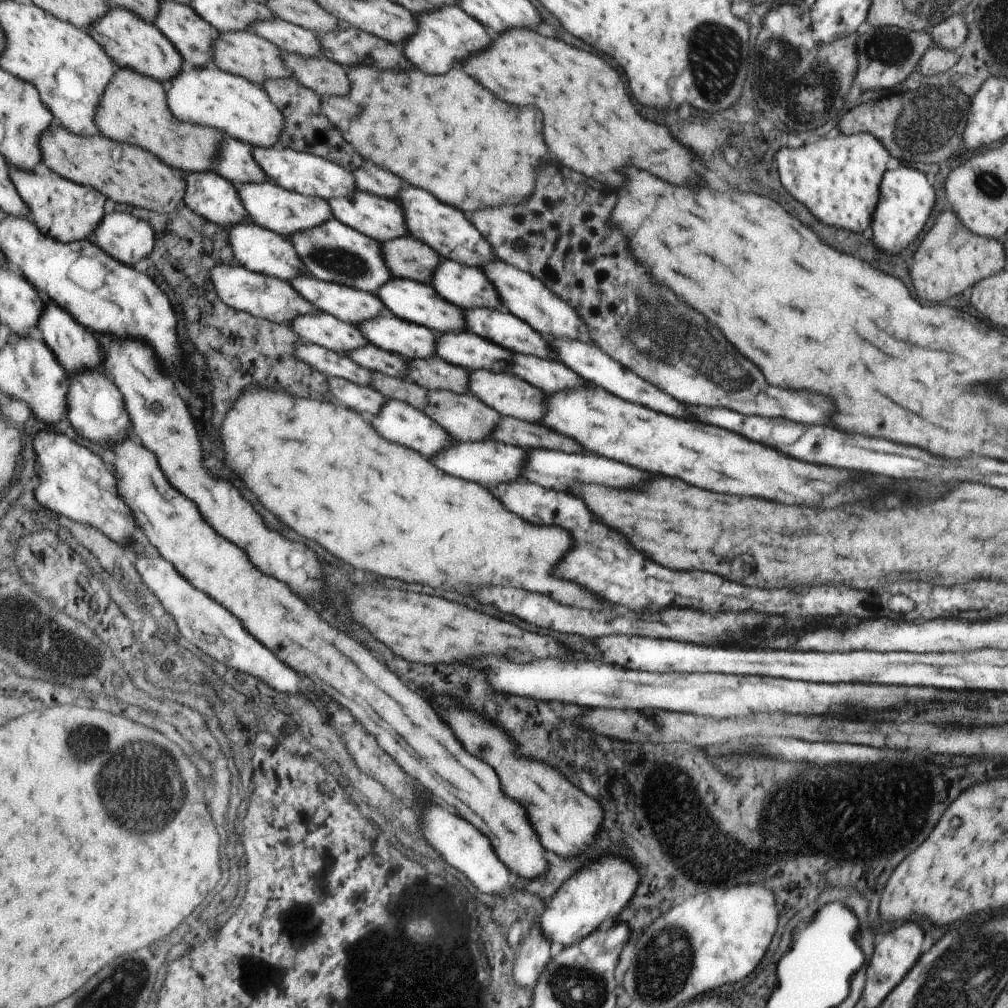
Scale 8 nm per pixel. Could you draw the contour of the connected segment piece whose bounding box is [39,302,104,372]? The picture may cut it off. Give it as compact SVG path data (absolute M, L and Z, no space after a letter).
M58 304L46 305L46 314L42 317L39 326L44 334L44 339L49 343L50 348L57 354L58 360L70 370L70 372L80 372L84 368L100 368L104 364L104 352L100 350L102 344L98 342L98 332L92 328L86 328L80 324L68 310L64 310Z

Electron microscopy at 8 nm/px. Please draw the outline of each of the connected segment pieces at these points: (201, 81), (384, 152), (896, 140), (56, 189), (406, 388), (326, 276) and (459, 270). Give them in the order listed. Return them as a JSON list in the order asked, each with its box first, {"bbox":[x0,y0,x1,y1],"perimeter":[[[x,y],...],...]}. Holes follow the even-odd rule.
[{"bbox":[168,64,286,148],"perimeter":[[[211,64],[206,68],[186,67],[168,87],[170,108],[182,121],[218,128],[258,148],[280,146],[286,130],[286,114],[270,98],[265,85]]]},{"bbox":[323,66,550,215],"perimeter":[[[370,66],[349,67],[348,70],[351,84],[354,78],[354,90],[346,96],[323,97],[323,112],[349,142],[358,146],[358,154],[394,172],[408,184],[438,194],[442,202],[458,206],[458,210],[467,215],[482,206],[518,204],[530,196],[542,156],[544,162],[550,160],[542,140],[542,114],[536,108],[510,108],[510,104],[498,98],[494,102],[490,90],[456,68],[444,76],[430,76],[420,70],[376,70]]]},{"bbox":[837,85,972,166],"perimeter":[[[926,85],[916,90],[891,92],[876,101],[852,106],[837,119],[840,132],[846,135],[868,132],[876,135],[888,147],[890,154],[902,165],[954,166],[954,158],[966,150],[966,112],[972,106],[970,98],[958,86]]]},{"bbox":[13,167,108,243],"perimeter":[[[13,167],[14,182],[32,210],[32,219],[47,235],[53,235],[65,243],[74,240],[90,241],[98,232],[98,226],[105,221],[108,197],[102,191],[86,185],[80,186],[64,178],[57,171],[43,169],[30,172]],[[48,172],[48,174],[46,174]]]},{"bbox":[371,371,429,411],"perimeter":[[[373,371],[371,387],[388,399],[407,402],[410,406],[417,407],[418,410],[424,411],[424,408],[428,406],[429,390],[408,378],[396,378]]]},{"bbox":[292,218,393,294],"perimeter":[[[332,218],[324,226],[318,226],[316,230],[309,230],[308,233],[297,234],[292,238],[298,248],[299,254],[305,259],[306,264],[316,277],[328,282],[337,282],[344,286],[354,287],[354,290],[361,290],[378,294],[381,286],[390,282],[393,272],[385,260],[385,250],[382,243],[361,231],[346,226],[338,218]]]},{"bbox":[431,259,505,310],"perimeter":[[[442,259],[431,285],[442,298],[464,310],[500,310],[505,306],[497,288],[478,267]]]}]

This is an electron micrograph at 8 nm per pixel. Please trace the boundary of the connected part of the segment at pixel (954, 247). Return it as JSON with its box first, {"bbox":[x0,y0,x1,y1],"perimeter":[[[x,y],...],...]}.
{"bbox":[910,210,1006,304],"perimeter":[[[945,210],[937,216],[936,223],[922,238],[912,260],[914,266],[910,270],[910,276],[916,294],[918,298],[922,298],[922,302],[930,304],[946,302],[948,298],[962,294],[982,278],[1000,274],[1006,268],[1006,254],[1002,242],[972,234],[962,226],[962,222],[952,210]]]}

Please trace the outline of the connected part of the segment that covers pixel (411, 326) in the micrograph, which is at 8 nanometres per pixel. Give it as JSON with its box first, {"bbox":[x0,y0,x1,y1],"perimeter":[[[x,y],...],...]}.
{"bbox":[358,311,438,360],"perimeter":[[[389,311],[382,312],[373,321],[358,325],[362,334],[378,348],[410,360],[434,358],[438,352],[438,335],[435,331],[398,318]]]}

